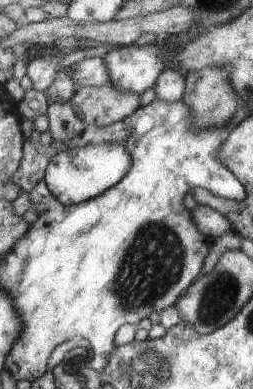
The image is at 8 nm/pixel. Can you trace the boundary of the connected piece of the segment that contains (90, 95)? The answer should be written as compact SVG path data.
M108 83L83 86L70 100L87 125L108 126L132 116L142 106L142 94L126 92Z

